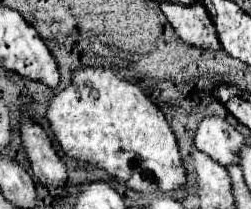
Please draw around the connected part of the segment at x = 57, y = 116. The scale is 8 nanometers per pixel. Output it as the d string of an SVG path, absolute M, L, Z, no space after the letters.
M88 65L72 73L72 83L58 91L46 107L50 129L62 151L84 165L104 169L134 191L166 193L178 189L186 179L186 171L164 113L138 85L120 79L108 67Z

